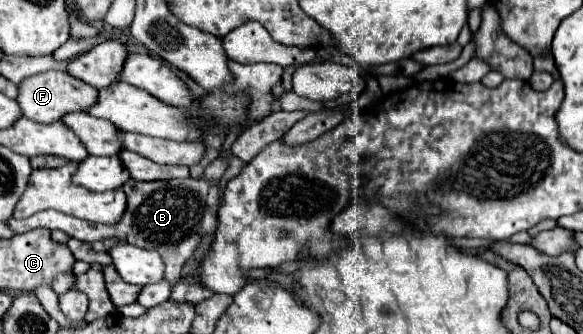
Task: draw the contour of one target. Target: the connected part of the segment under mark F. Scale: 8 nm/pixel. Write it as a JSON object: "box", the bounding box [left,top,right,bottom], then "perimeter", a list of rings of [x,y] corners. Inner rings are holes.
{"box":[16,70,98,124],"perimeter":[[[48,70],[48,72],[42,72],[42,74],[22,80],[18,84],[16,102],[20,104],[22,114],[26,118],[30,118],[34,122],[50,124],[50,122],[60,120],[68,112],[84,112],[88,106],[92,106],[96,102],[96,96],[98,96],[96,88],[72,78],[70,74],[66,74],[62,70]]]}

